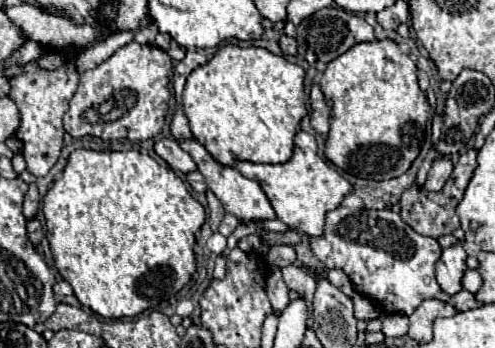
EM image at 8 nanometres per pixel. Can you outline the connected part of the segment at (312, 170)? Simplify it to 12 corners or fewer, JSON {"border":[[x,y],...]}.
{"border":[[298,131],[290,161],[234,161],[278,219],[322,235],[352,185]]}

